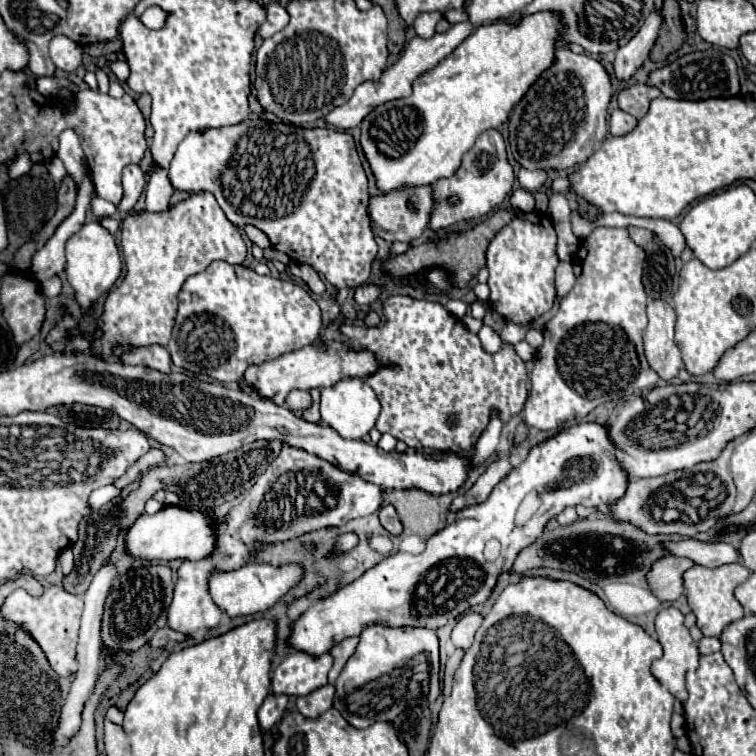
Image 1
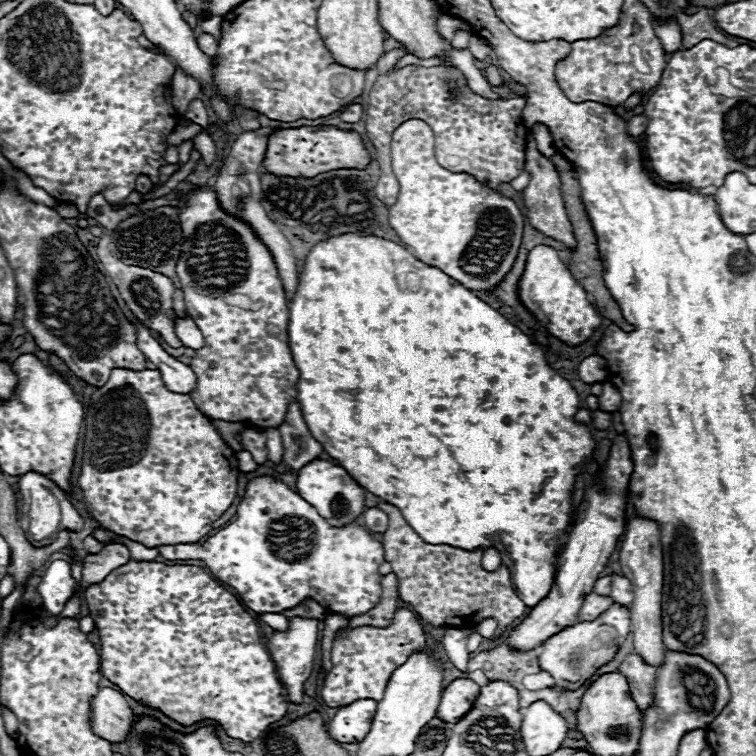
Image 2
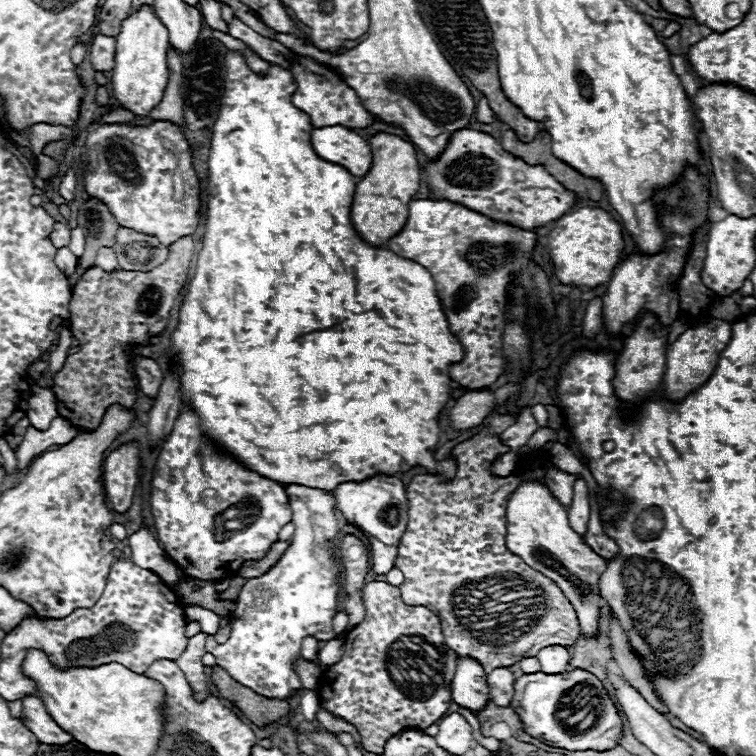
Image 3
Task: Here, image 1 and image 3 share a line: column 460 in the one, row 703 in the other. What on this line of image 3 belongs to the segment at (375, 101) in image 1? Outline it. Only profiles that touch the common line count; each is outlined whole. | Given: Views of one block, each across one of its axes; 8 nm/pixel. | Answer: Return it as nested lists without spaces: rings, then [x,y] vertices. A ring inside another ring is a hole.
[[[26,696],[22,700],[22,722],[26,724],[26,728],[30,732],[34,732],[34,736],[38,738],[38,742],[42,744],[68,744],[72,740],[72,736],[68,732],[64,732],[62,728],[58,728],[58,724],[54,724],[54,720],[48,716],[42,700],[38,700],[36,696]]]

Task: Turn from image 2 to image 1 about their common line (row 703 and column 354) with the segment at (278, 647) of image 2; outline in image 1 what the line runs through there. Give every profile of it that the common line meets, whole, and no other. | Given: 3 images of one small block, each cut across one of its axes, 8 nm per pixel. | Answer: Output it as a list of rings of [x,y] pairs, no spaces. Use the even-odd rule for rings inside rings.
[[[362,284],[354,292],[354,300],[356,304],[374,304],[380,298],[380,292],[382,288],[376,284]]]

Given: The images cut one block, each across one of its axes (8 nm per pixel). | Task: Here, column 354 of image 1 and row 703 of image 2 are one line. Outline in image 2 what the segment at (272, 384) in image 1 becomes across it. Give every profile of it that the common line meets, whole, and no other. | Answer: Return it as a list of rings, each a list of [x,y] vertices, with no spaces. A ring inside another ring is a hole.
[[[356,700],[348,706],[338,708],[336,716],[328,724],[328,732],[334,740],[344,744],[354,744],[364,740],[364,736],[370,732],[370,722],[376,714],[376,702],[374,700]]]

